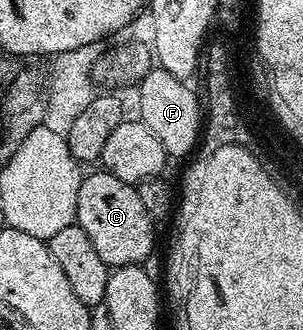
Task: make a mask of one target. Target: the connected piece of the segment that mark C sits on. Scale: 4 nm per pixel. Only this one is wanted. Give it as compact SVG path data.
M97 169L94 175L86 174L79 185L77 217L75 222L91 237L99 257L109 268L132 267L144 264L153 251L155 220L143 209L136 186L119 181L110 171Z

